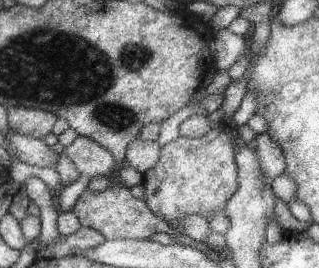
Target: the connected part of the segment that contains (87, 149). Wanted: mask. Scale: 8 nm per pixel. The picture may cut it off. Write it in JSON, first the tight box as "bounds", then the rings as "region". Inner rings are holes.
{"bounds":[62,135,118,183],"region":[[[79,135],[62,153],[66,155],[78,169],[82,183],[94,176],[112,175],[118,164],[112,154],[89,137]]]}

